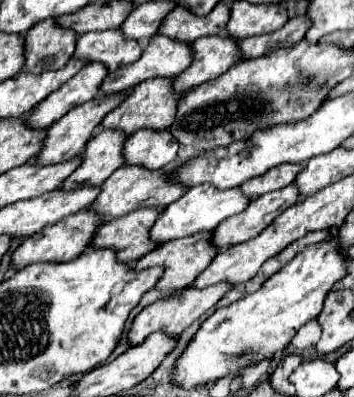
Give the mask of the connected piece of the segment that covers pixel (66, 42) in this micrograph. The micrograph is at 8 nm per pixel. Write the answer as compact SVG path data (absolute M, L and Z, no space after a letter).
M56 18L42 20L26 32L26 64L24 70L40 74L44 70L60 70L76 50L78 34L60 28Z

